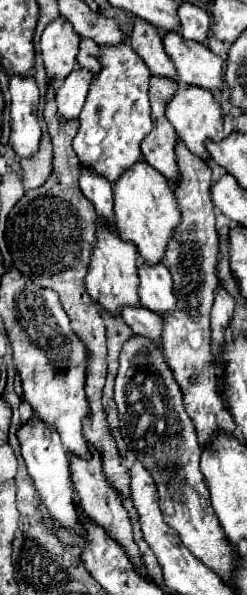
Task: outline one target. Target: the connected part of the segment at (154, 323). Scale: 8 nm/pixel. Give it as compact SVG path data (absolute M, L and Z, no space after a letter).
M126 307L122 311L122 319L128 323L128 327L136 333L136 335L142 335L154 343L160 343L162 341L162 325L164 325L164 319L162 315L154 313L154 311L148 311L144 307Z

